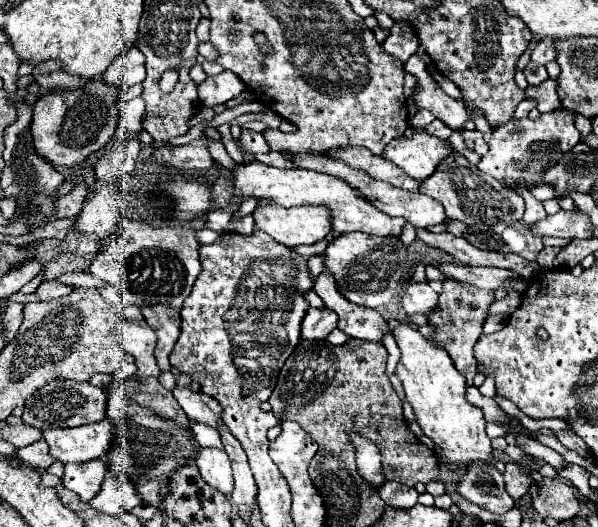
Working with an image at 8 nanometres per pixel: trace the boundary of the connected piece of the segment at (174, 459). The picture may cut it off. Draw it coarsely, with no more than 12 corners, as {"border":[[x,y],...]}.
{"border":[[123,391],[107,395],[115,425],[105,463],[143,505],[199,455],[179,429]]}

